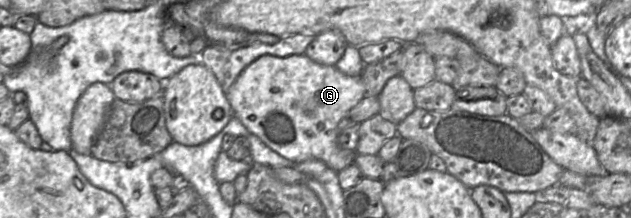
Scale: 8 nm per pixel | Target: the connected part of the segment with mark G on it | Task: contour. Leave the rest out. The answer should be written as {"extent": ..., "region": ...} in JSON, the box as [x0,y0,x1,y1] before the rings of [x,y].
{"extent":[226,54,365,172],"region":[[[305,54],[287,57],[261,56],[248,65],[226,91],[234,116],[269,148],[293,162],[319,159],[337,172],[354,163],[356,156],[356,151],[339,145],[338,124],[365,95],[361,75],[347,75],[336,66],[319,64]]]}

